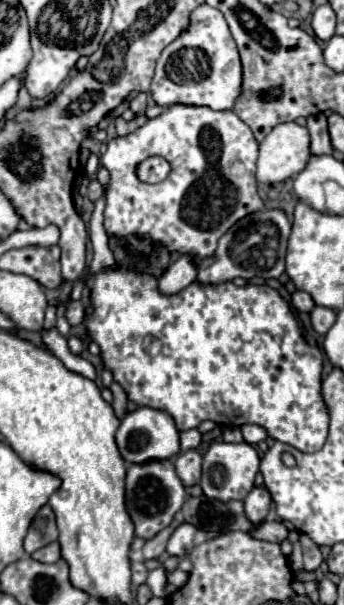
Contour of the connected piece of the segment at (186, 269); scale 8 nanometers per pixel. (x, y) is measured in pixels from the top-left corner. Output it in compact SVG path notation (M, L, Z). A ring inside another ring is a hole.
M188 255L178 257L166 271L164 275L158 279L158 289L162 295L174 295L180 293L182 289L186 289L190 283L196 281L198 269L192 263L192 259Z

